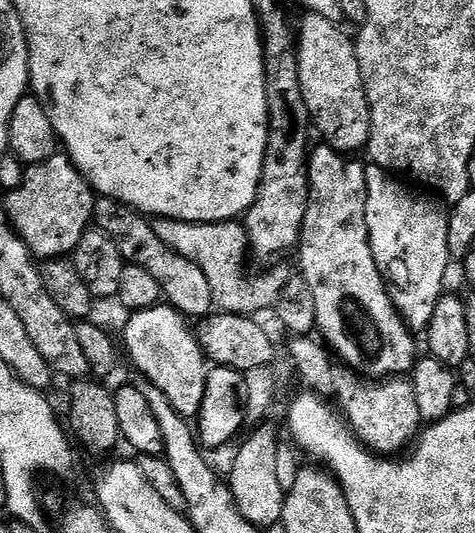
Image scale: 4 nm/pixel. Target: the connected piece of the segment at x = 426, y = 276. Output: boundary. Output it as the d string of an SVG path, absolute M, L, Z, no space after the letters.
M367 169L367 198L363 207L367 224L367 242L371 244L371 255L375 260L383 280L391 295L395 309L403 319L403 324L412 331L426 330L433 319L433 307L444 296L443 280L447 277L447 261L452 260L447 246L447 217L435 205L414 197L402 180L396 179L383 169Z

